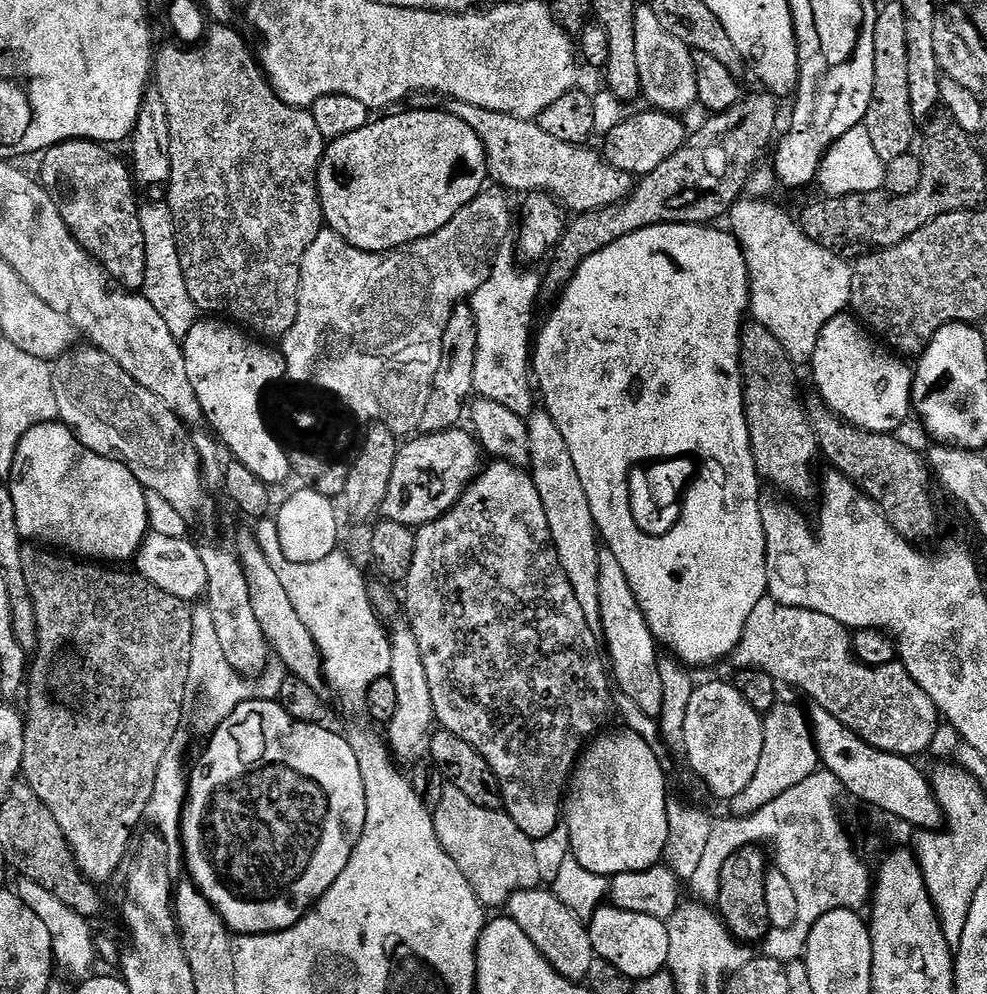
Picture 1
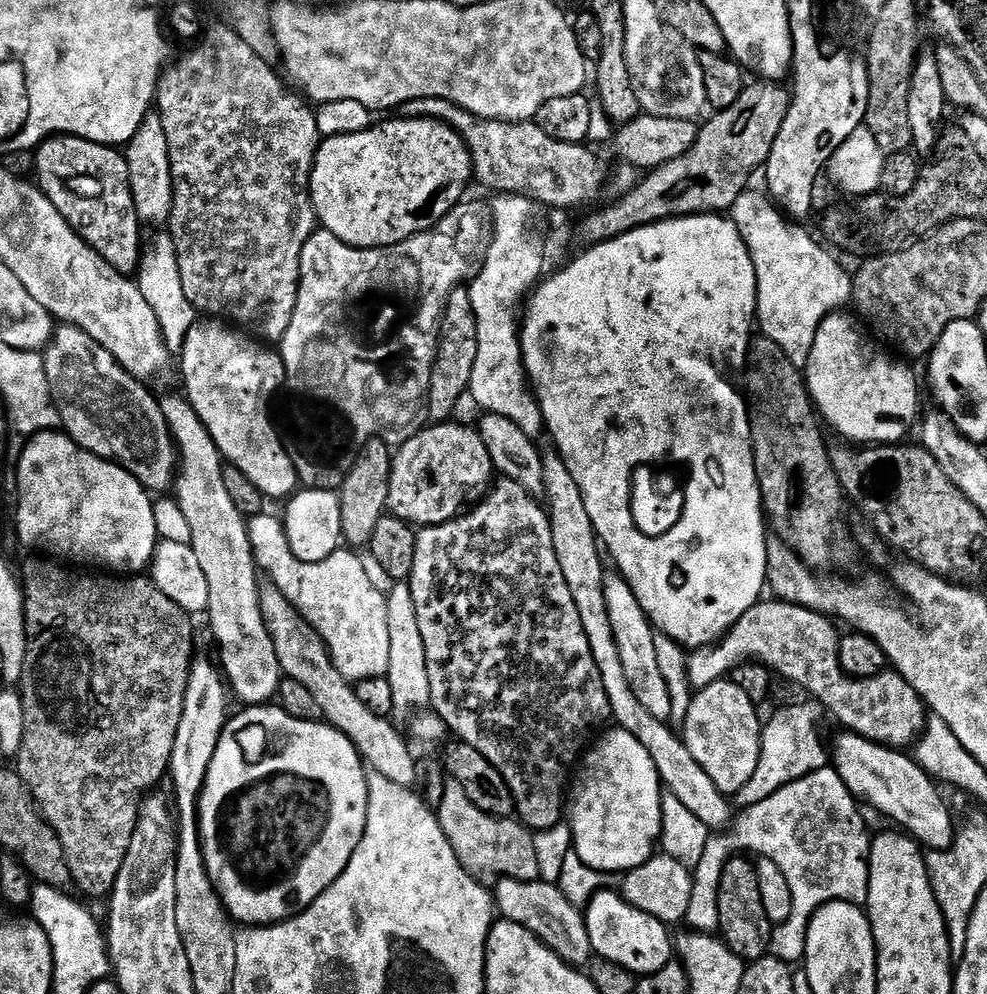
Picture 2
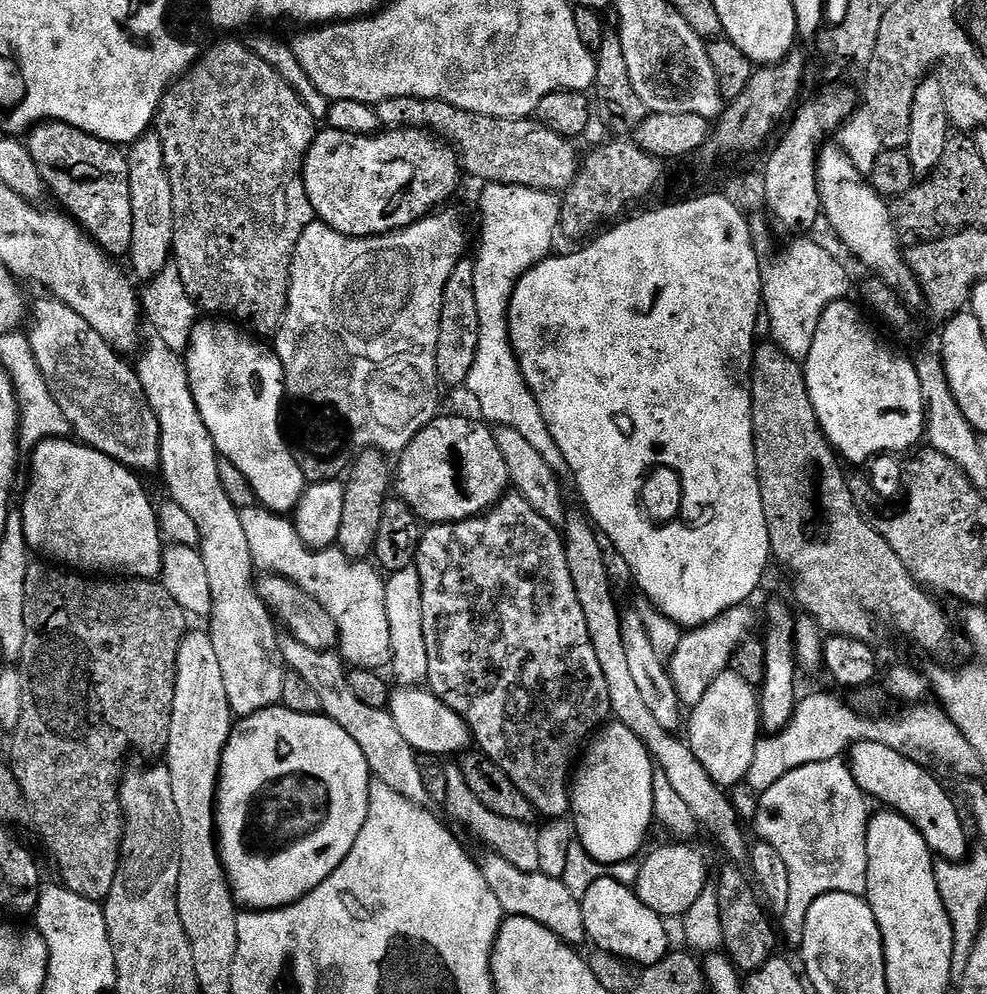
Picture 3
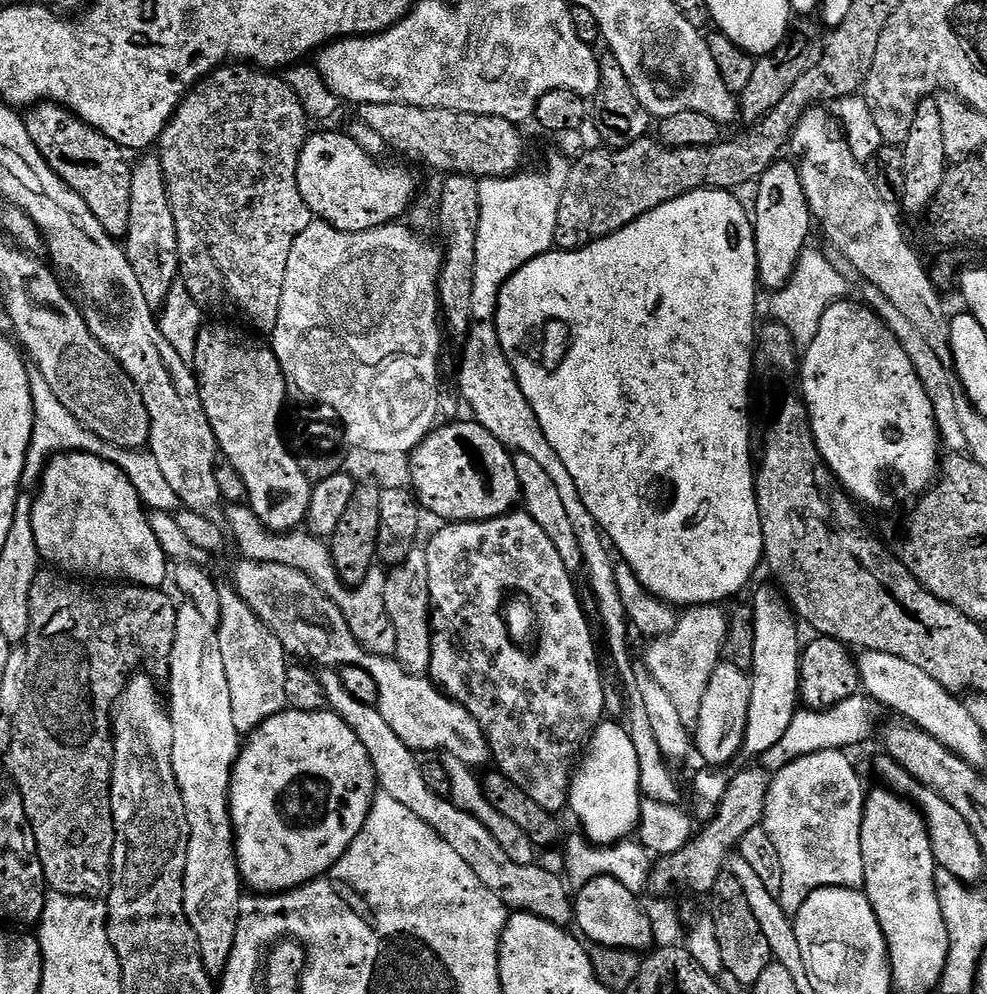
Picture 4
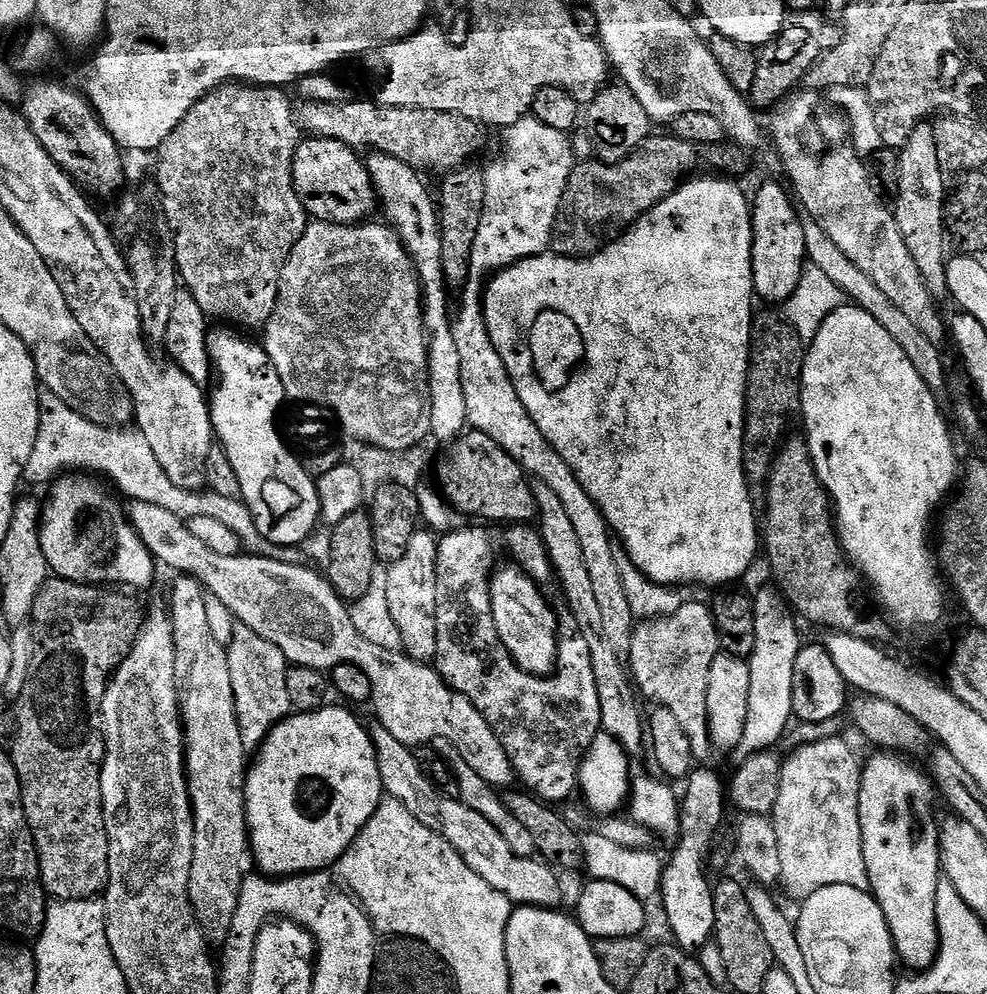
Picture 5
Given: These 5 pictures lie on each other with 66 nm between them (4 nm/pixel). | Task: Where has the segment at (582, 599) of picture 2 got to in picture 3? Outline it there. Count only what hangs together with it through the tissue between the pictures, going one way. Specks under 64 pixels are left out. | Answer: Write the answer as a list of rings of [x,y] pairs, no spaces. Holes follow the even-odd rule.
[[[569,519],[562,535],[565,539],[564,549],[570,566],[570,578],[574,582],[574,590],[578,594],[578,602],[582,602],[582,614],[586,614],[586,626],[590,630],[590,638],[594,642],[594,654],[598,654],[598,663],[602,665],[602,674],[606,674],[606,686],[610,690],[612,703],[611,715],[621,724],[625,724],[647,746],[653,756],[655,765],[665,772],[667,780],[674,786],[679,797],[690,806],[708,832],[716,836],[720,848],[729,856],[731,863],[736,866],[743,865],[750,852],[749,841],[744,841],[742,821],[736,814],[731,799],[726,795],[725,789],[714,783],[710,774],[694,758],[692,749],[688,747],[679,735],[663,729],[657,719],[645,705],[645,700],[630,675],[629,663],[626,662],[625,647],[622,642],[620,629],[621,609],[616,609],[616,600],[612,597],[612,584],[608,581],[608,564],[604,561],[604,548],[597,529],[587,519]]]

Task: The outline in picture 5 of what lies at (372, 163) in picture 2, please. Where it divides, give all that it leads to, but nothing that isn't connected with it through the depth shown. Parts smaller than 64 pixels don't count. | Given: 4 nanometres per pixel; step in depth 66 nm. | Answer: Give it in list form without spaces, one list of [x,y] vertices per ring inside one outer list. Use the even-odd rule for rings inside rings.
[[[305,139],[292,160],[294,190],[304,211],[313,221],[326,224],[358,224],[378,208],[378,193],[372,184],[367,163],[357,149],[333,140]]]

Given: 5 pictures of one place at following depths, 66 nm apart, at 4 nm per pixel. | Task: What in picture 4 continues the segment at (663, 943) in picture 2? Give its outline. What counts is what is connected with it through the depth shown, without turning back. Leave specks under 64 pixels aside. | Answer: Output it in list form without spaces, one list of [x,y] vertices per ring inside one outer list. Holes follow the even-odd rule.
[[[603,876],[579,885],[577,892],[580,893],[574,896],[574,924],[580,927],[579,935],[585,941],[639,953],[653,947],[650,918],[645,912],[645,905],[640,904],[641,897],[626,890],[622,882]]]

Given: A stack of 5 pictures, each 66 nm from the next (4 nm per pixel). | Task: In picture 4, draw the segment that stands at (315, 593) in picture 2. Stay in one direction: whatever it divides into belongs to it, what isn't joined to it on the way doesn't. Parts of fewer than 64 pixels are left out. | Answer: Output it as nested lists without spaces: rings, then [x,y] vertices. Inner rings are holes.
[[[247,503],[231,505],[227,509],[226,520],[227,516],[227,529],[230,534],[232,530],[232,534],[236,538],[236,544],[240,547],[241,553],[239,555],[243,559],[258,560],[263,564],[287,566],[298,570],[300,573],[305,573],[344,611],[346,622],[357,642],[368,652],[373,652],[375,656],[395,657],[394,622],[390,622],[384,603],[387,573],[383,567],[371,567],[365,580],[358,587],[347,587],[337,573],[329,545],[319,537],[302,530],[294,533],[274,533],[265,527]]]

